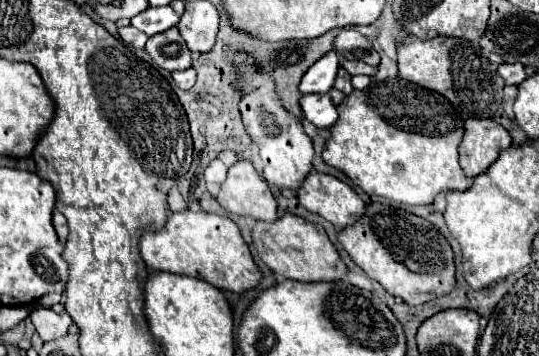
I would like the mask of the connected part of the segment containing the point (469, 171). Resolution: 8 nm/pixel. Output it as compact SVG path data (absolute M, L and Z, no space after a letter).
M466 119L466 133L460 145L460 167L466 177L478 177L498 159L500 151L508 149L510 133L492 119Z

